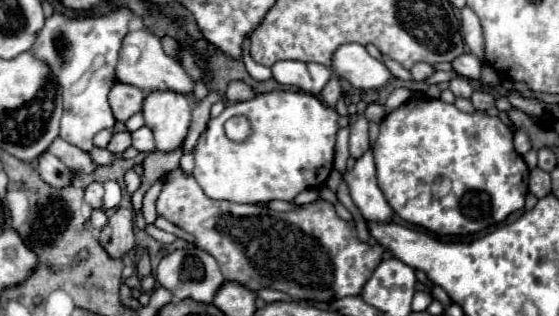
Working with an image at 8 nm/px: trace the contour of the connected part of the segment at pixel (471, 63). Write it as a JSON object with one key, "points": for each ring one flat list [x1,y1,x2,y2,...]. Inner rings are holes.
{"points":[[471,53,459,55,459,59,453,59,451,65,453,65,453,69,455,69,459,75,463,75,463,77,479,79,479,75,481,75,481,61,479,61,475,55,471,55]]}

